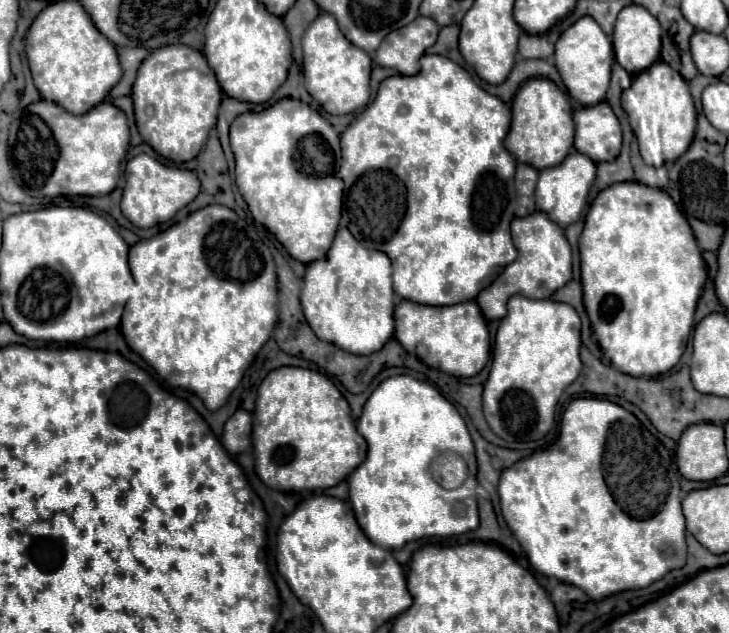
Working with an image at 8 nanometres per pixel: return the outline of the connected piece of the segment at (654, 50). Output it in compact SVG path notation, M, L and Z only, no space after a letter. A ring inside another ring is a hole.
M638 4L624 6L616 18L614 32L612 32L612 44L614 44L614 54L618 64L632 76L652 66L652 62L656 62L660 54L660 32L662 32L660 22L648 10L644 10L644 6Z

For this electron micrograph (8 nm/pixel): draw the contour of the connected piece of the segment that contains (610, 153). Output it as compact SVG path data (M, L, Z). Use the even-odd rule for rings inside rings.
M606 102L584 106L574 112L574 148L594 162L616 158L622 148L622 128Z

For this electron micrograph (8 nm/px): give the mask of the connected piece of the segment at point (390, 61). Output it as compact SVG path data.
M418 16L408 26L388 34L376 50L374 62L386 68L394 68L400 74L418 74L418 58L428 46L436 42L440 26L428 18Z

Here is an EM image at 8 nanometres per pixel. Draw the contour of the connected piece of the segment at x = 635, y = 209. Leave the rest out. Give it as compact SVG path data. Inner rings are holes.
M618 182L594 198L580 234L584 306L600 350L612 366L630 376L660 376L678 364L694 324L694 310L706 282L706 264L688 220L660 188Z

